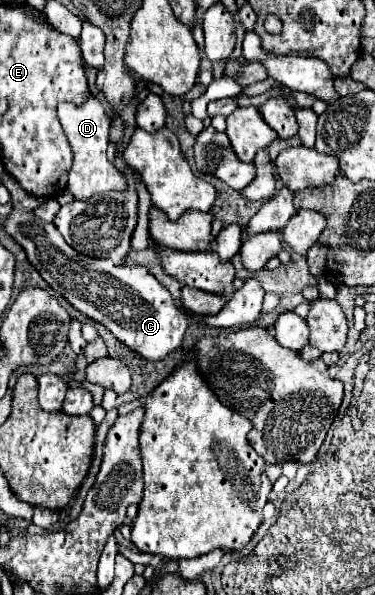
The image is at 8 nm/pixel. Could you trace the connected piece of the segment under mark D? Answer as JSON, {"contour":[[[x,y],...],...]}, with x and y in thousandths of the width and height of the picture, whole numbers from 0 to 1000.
{"contour":[[[237,161],[237,168],[221,178],[163,171],[152,185],[157,185],[157,202],[184,235],[184,245],[195,252],[195,279],[184,286],[179,319],[200,329],[200,336],[232,336],[253,326],[280,326],[296,319],[312,319],[312,323],[339,319],[333,296],[280,262],[280,252],[291,242],[296,202],[280,195],[269,171],[253,161]]]}

